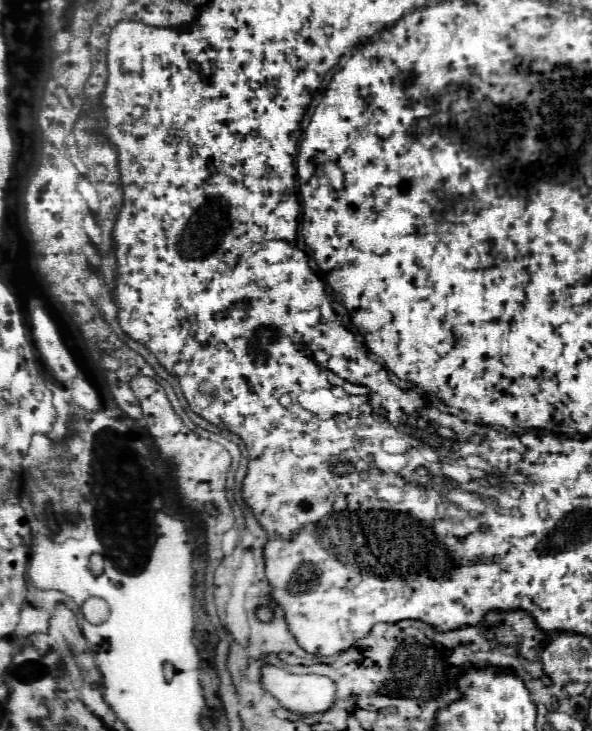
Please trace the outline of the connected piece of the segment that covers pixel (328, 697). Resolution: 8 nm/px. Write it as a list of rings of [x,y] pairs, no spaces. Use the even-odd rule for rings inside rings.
[[[263,668],[263,688],[295,714],[325,712],[336,700],[331,678],[319,674],[296,675],[282,668]]]

